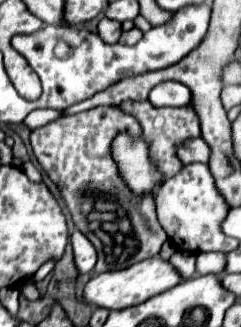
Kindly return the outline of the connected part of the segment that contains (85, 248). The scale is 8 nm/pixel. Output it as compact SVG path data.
M73 230L71 246L73 246L74 261L79 273L92 271L97 262L97 251L93 248L93 244L79 230Z

